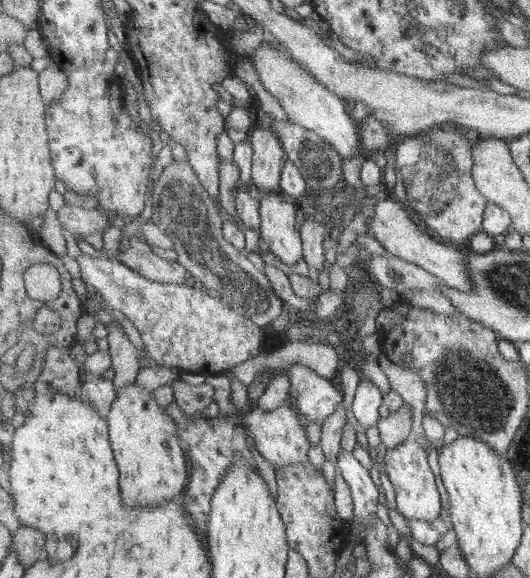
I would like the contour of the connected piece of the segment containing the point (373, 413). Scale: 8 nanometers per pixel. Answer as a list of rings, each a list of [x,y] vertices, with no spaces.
[[[362,378],[357,386],[352,411],[362,427],[368,429],[382,422],[380,405],[384,403],[383,391],[368,378]]]

